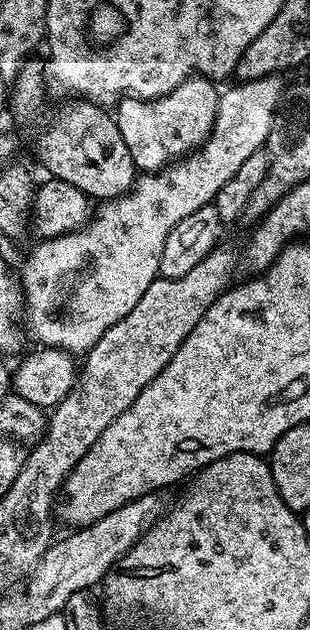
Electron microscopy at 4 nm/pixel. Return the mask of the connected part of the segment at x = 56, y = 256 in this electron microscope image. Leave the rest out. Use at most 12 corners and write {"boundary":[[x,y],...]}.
{"boundary":[[279,76],[219,95],[198,150],[36,241],[38,345],[87,351],[160,277],[169,232],[267,145]]}

